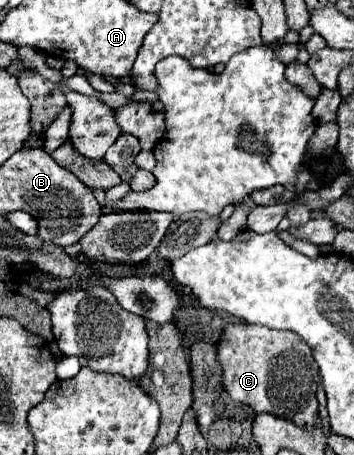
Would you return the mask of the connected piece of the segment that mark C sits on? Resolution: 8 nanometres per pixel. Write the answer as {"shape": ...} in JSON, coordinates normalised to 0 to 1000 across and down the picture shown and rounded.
{"shape":[[[641,712],[619,752],[619,796],[630,804],[630,848],[658,879],[703,888],[726,910],[760,905],[845,936],[890,936],[901,804],[879,765],[833,730],[709,712]]]}

